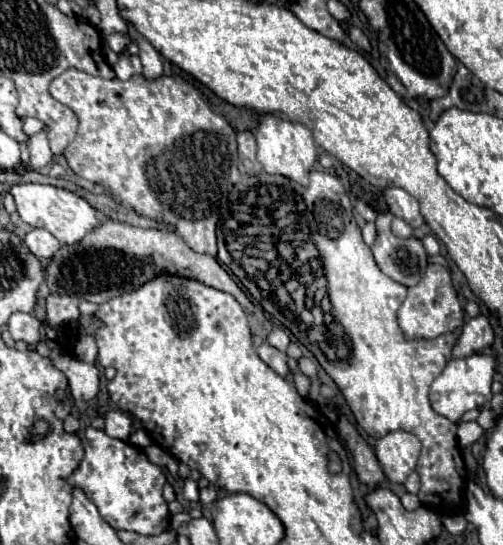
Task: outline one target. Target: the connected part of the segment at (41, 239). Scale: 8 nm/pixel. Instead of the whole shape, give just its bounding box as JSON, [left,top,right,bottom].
[25,228,61,260]

